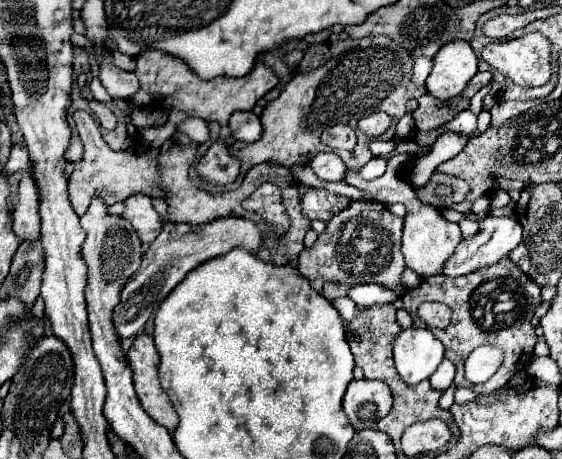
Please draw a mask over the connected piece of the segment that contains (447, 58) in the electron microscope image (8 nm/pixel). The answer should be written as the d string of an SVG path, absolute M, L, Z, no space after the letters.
M464 40L444 44L434 56L432 72L426 80L426 90L438 100L458 96L478 72L478 60L472 46Z

